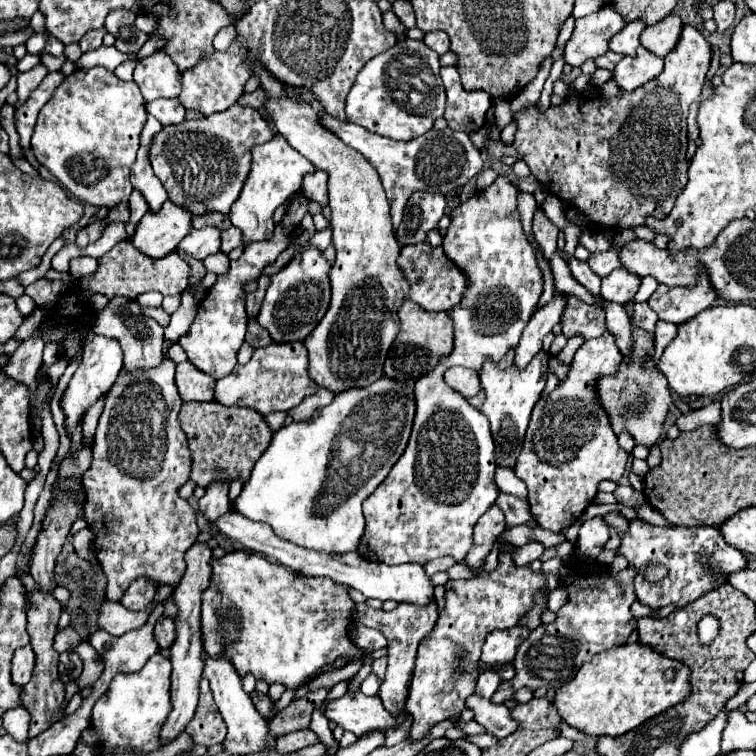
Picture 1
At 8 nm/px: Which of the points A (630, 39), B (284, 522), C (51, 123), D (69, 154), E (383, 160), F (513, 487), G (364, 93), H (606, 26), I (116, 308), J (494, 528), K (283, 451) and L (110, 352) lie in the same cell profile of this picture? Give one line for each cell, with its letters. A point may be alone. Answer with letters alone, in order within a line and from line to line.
A
B K
C D
E
F
G
H
I
J
L

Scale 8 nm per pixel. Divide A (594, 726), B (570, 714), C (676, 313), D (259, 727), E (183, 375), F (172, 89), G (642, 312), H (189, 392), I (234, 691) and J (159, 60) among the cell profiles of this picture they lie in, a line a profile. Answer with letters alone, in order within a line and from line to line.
A B
C
D I
E H
F J
G

